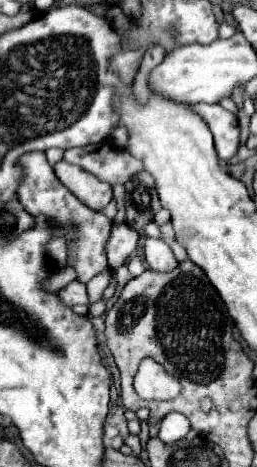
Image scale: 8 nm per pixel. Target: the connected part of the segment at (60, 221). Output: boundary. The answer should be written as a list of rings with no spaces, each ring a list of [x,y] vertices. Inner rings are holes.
[[[27,152],[23,154],[19,160],[17,160],[23,176],[19,180],[19,188],[17,188],[17,194],[19,194],[19,200],[23,204],[23,208],[33,214],[33,216],[47,216],[55,226],[61,226],[63,232],[67,234],[71,228],[77,228],[77,238],[73,242],[73,246],[77,248],[77,262],[73,264],[75,272],[77,272],[77,280],[79,282],[89,282],[93,276],[97,276],[99,272],[105,272],[109,270],[107,266],[107,258],[105,258],[105,252],[103,252],[103,246],[109,238],[109,232],[111,232],[111,220],[105,218],[103,214],[99,212],[93,212],[89,210],[87,206],[83,206],[55,176],[53,172],[53,166],[47,162],[45,158],[45,152]]]

